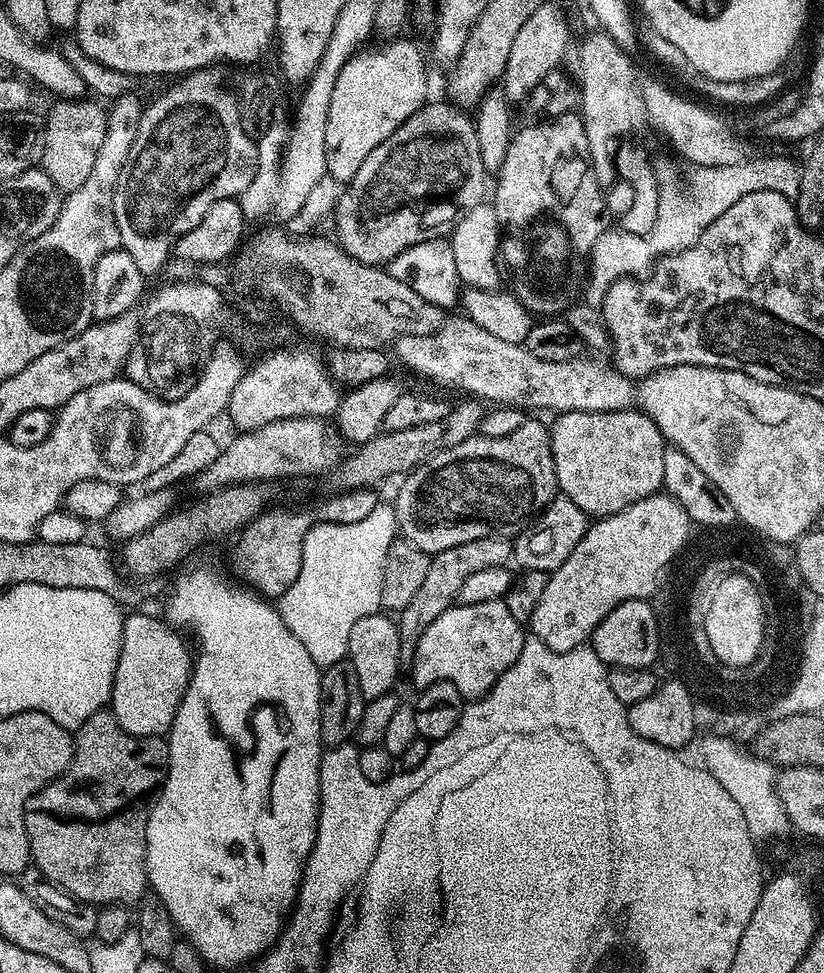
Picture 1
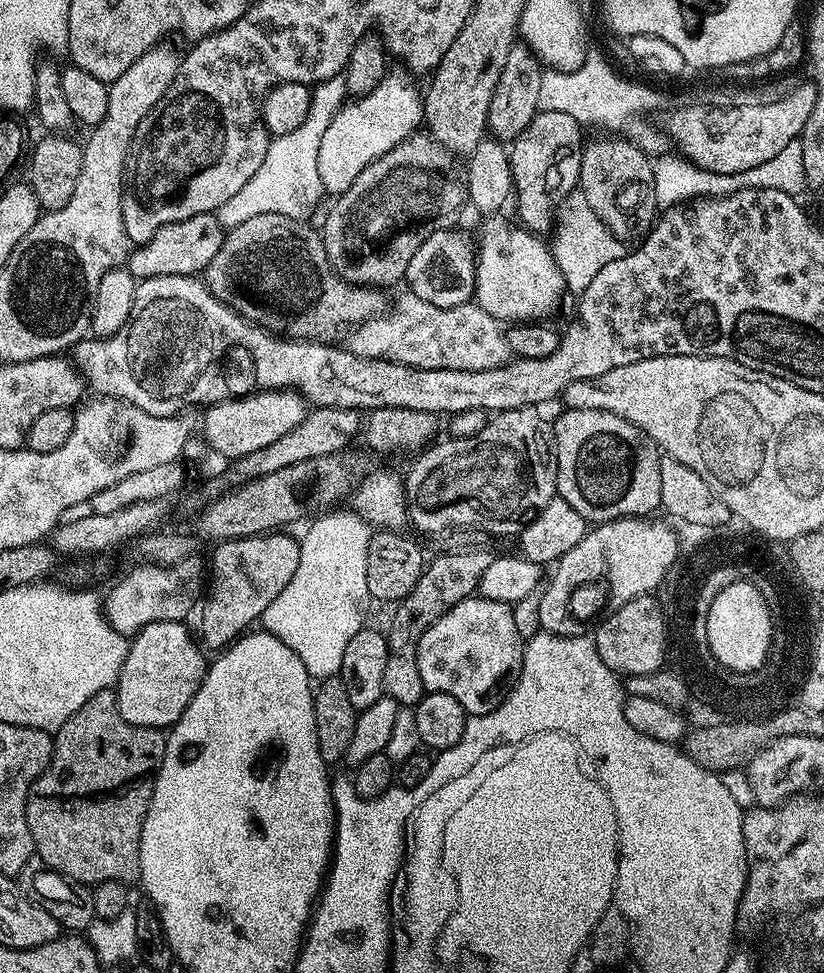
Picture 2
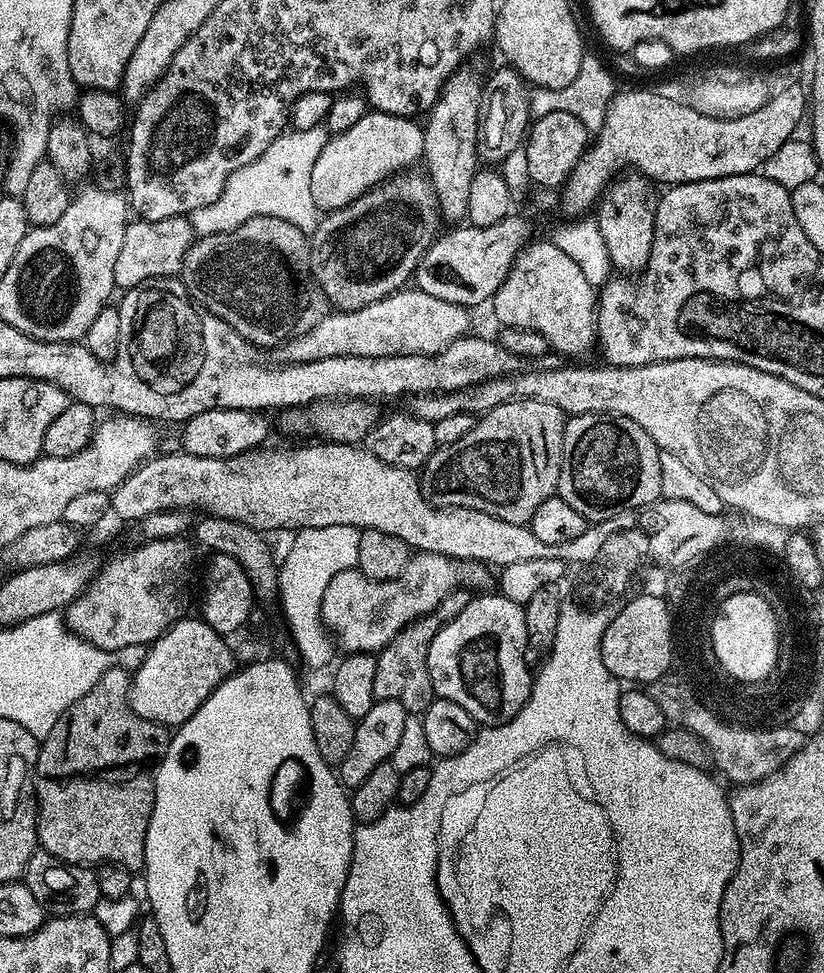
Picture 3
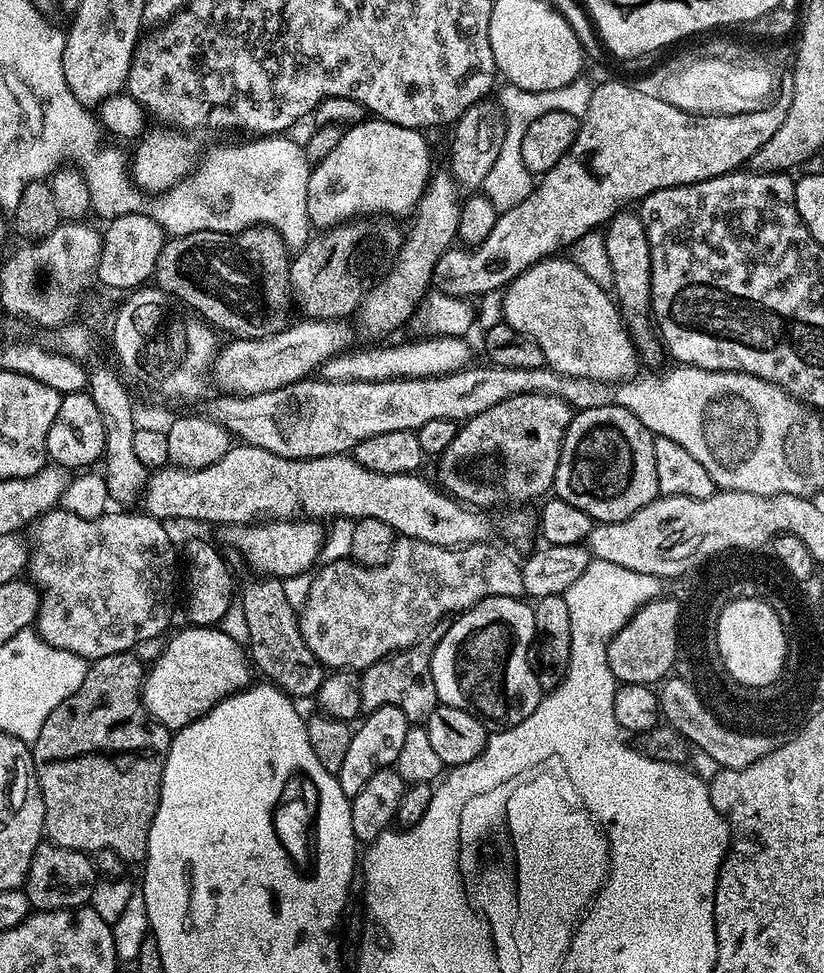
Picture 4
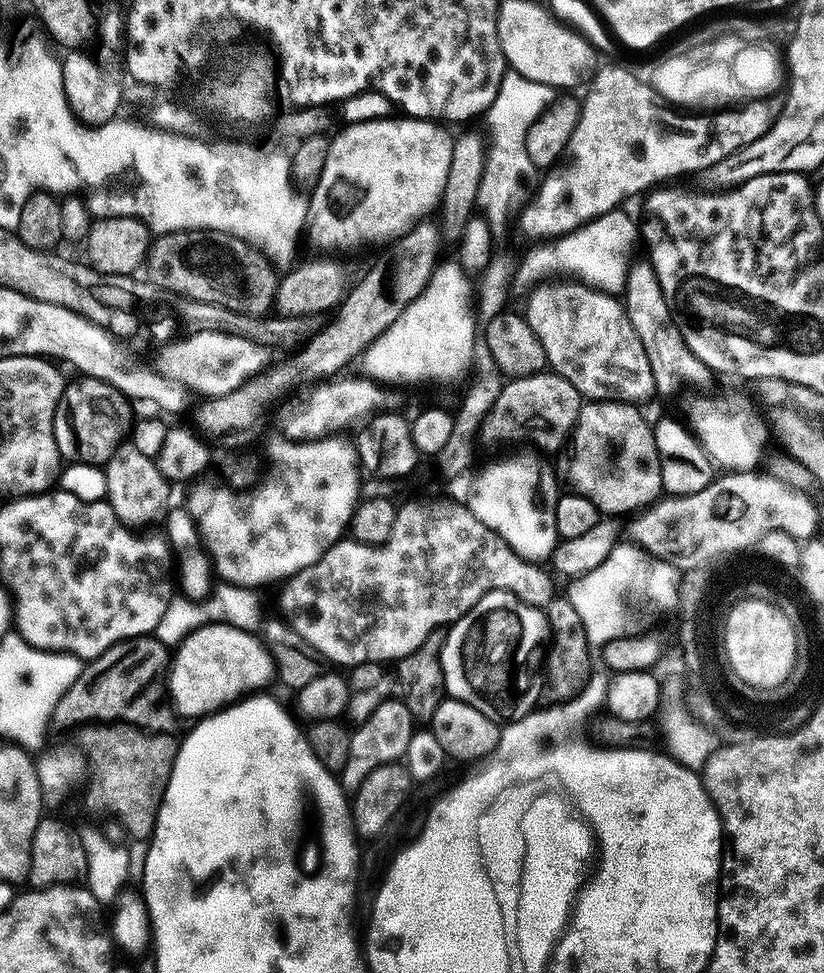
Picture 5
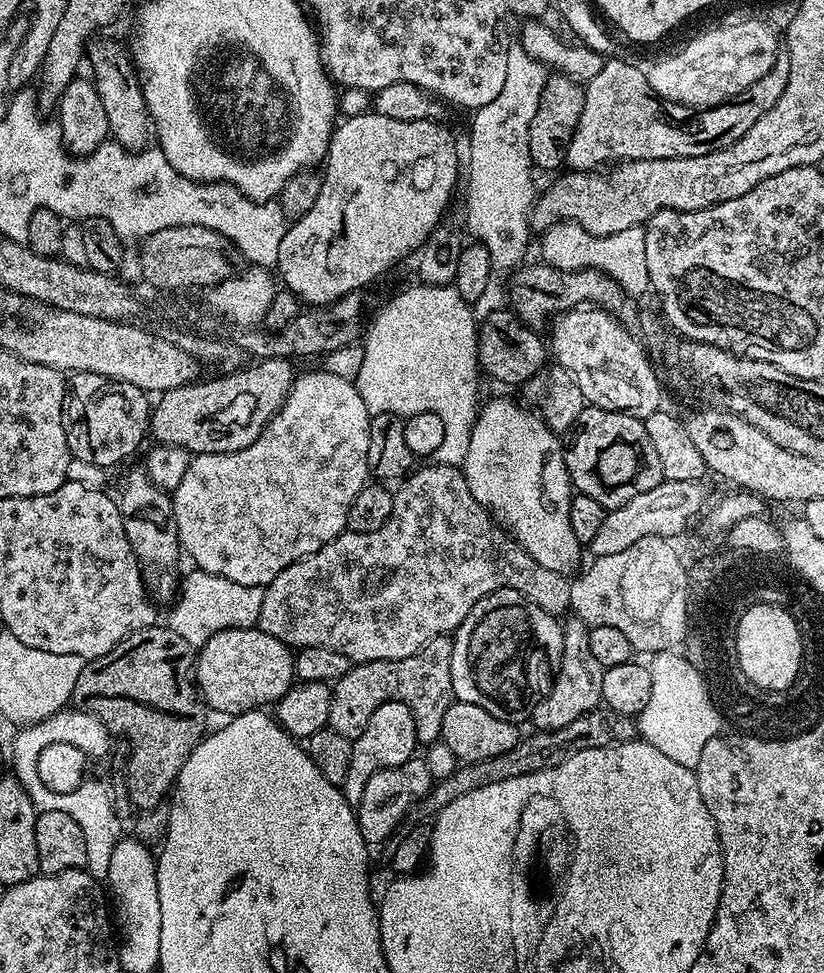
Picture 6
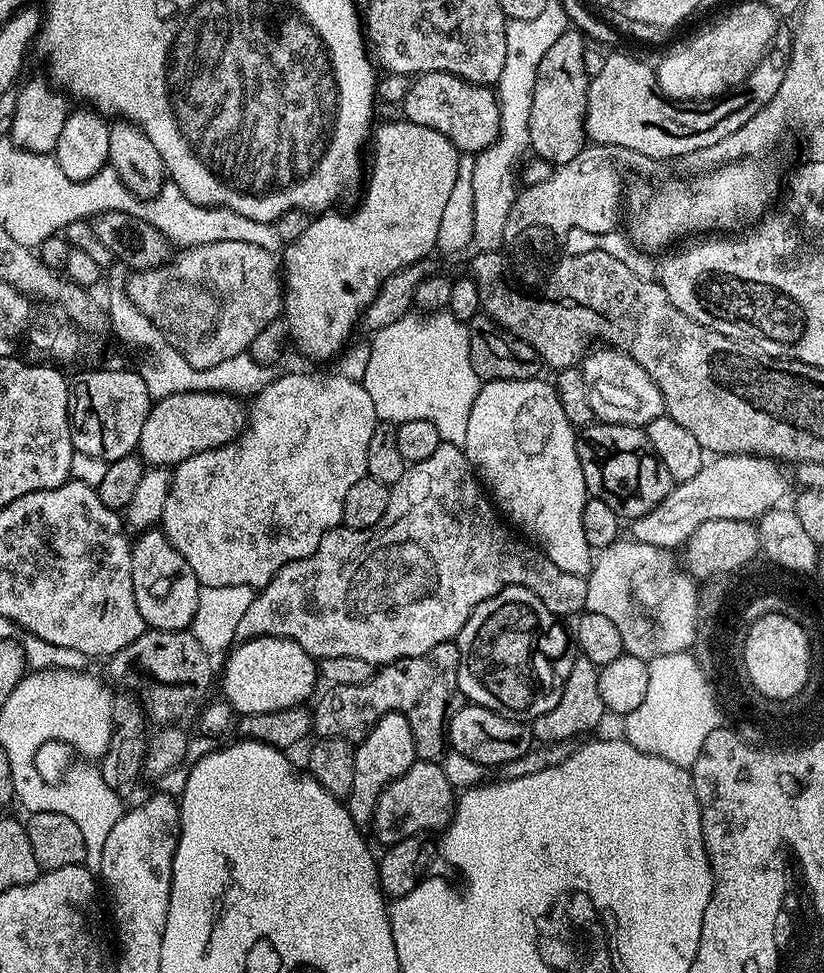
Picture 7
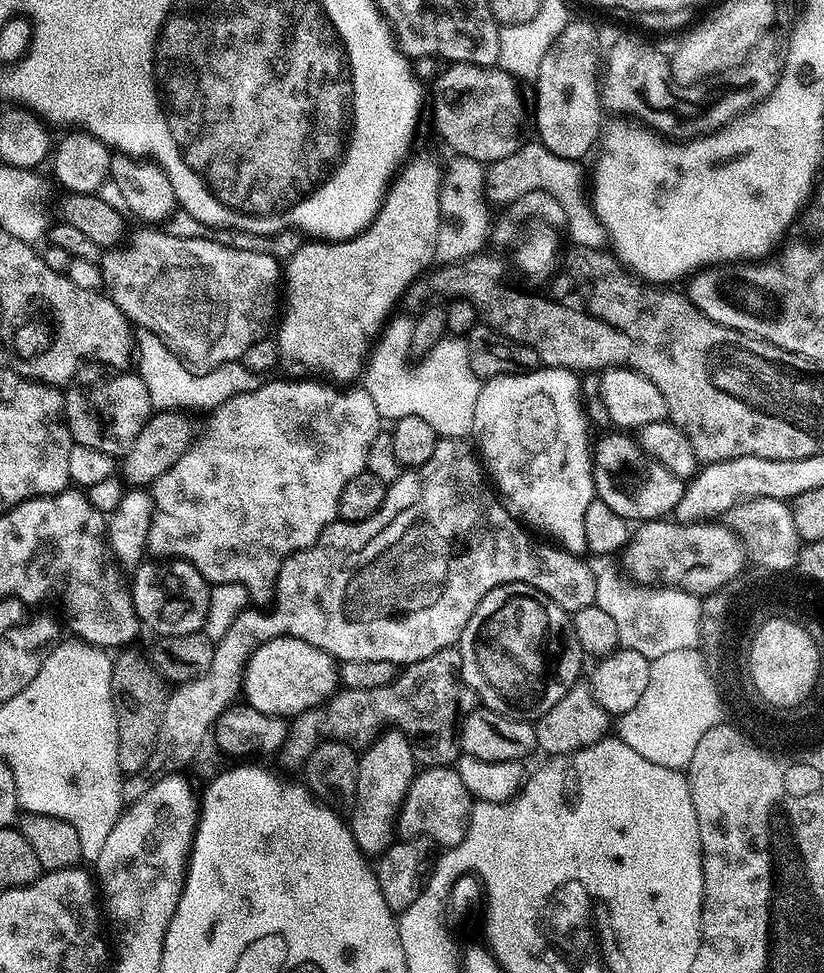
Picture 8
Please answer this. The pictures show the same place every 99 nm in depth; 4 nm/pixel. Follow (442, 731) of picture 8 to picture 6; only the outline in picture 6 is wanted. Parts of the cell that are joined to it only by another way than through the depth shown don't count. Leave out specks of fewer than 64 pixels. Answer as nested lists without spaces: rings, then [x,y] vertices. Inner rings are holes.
[[[435,636],[419,652],[397,660],[365,660],[357,663],[340,680],[331,685],[330,718],[328,727],[342,734],[347,740],[360,737],[370,714],[388,700],[397,700],[410,706],[414,714],[416,738],[427,746],[440,740],[442,718],[454,702],[452,695],[452,636]]]

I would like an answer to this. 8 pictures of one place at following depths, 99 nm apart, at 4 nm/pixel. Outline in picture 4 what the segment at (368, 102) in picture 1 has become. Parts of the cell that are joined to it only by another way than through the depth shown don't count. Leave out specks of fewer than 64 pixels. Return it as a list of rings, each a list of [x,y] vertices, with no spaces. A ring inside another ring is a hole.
[[[368,118],[353,124],[343,133],[341,140],[328,153],[329,164],[315,165],[308,179],[308,215],[315,227],[327,230],[337,224],[351,222],[357,218],[368,218],[373,214],[383,214],[401,218],[407,212],[417,211],[418,205],[425,199],[430,184],[432,170],[432,152],[424,141],[425,133],[415,128],[403,128],[379,118]]]

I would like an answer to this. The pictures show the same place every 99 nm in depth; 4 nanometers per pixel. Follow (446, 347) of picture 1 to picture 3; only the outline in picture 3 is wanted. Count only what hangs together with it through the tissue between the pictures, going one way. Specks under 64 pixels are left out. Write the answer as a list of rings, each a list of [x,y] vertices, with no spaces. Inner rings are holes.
[[[408,286],[353,312],[329,311],[328,315],[322,318],[322,322],[314,326],[314,330],[287,340],[275,349],[274,355],[277,356],[277,361],[284,364],[305,364],[339,356],[433,356],[450,346],[450,342],[469,335],[471,328],[468,327],[472,320],[468,316],[471,316],[469,309],[463,308],[461,304],[442,302],[442,298],[434,298],[415,286]]]

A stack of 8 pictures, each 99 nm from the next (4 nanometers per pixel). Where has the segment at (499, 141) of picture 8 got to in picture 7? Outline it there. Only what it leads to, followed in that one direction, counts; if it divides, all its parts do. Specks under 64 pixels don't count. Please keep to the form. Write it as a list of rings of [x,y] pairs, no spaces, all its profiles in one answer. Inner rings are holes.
[[[423,72],[409,84],[403,119],[438,130],[460,153],[484,152],[500,139],[500,106],[497,93],[489,85],[471,84],[449,72]]]

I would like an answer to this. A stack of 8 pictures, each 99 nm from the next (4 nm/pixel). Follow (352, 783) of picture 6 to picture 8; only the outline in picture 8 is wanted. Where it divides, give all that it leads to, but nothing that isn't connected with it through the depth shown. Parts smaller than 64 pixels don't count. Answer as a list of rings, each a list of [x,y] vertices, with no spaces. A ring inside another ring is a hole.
[[[388,730],[359,753],[356,805],[350,813],[350,827],[356,847],[365,857],[379,858],[394,843],[398,832],[396,818],[418,771],[412,746],[408,737],[398,731]]]

